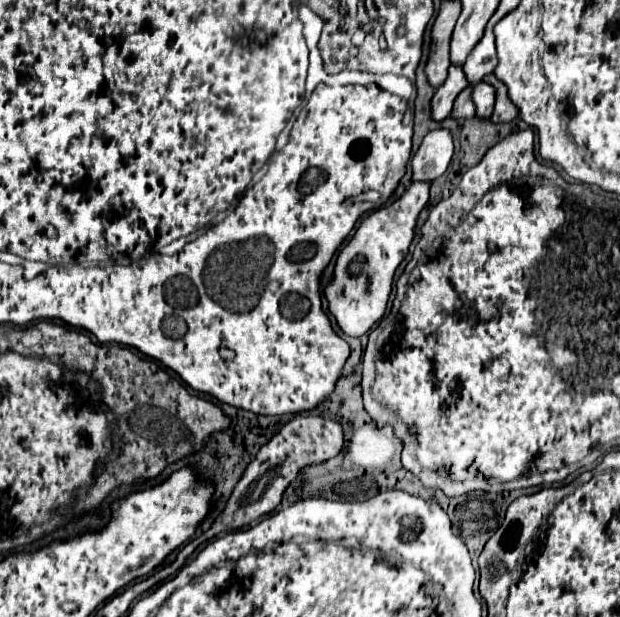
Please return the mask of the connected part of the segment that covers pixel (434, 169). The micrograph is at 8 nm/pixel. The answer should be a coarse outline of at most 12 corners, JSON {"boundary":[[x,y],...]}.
{"boundary":[[450,130],[428,132],[412,158],[412,178],[432,182],[454,154]]}

